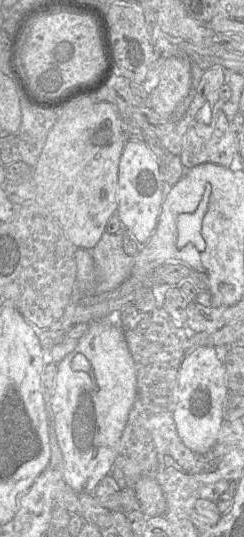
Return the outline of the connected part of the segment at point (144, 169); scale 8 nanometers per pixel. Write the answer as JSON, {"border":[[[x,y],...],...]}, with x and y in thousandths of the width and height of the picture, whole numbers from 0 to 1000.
{"border":[[[516,263],[488,302],[480,400],[574,458],[602,453],[643,423],[668,369],[660,311],[590,263]]]}

